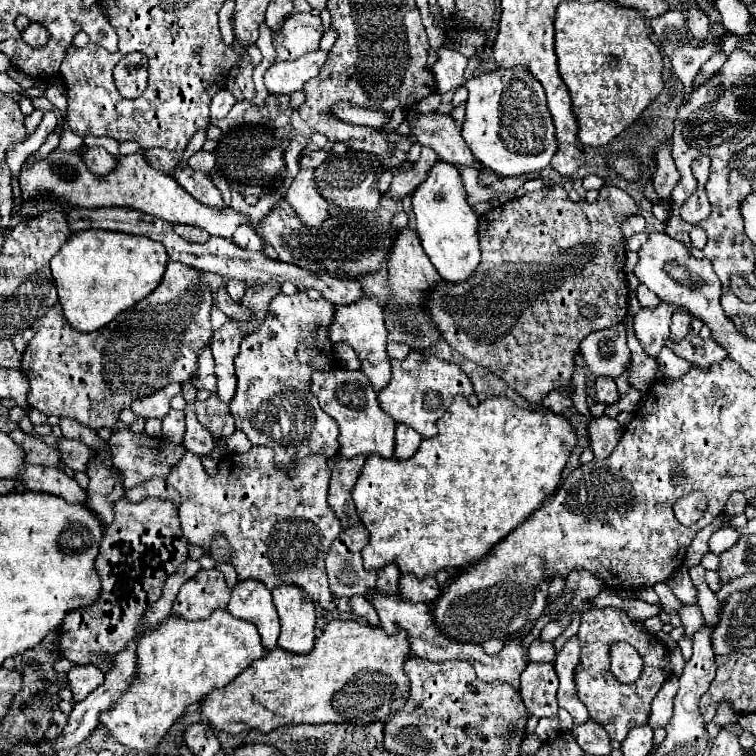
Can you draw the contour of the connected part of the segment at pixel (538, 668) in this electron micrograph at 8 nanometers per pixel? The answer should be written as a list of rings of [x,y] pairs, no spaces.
[[[528,663],[520,677],[520,695],[530,715],[554,717],[558,677],[552,663]]]

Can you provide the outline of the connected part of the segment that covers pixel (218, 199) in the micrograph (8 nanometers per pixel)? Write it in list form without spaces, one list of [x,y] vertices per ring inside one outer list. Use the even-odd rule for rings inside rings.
[[[190,167],[186,169],[174,169],[172,177],[192,195],[196,197],[198,203],[202,205],[210,205],[212,209],[226,209],[226,203],[222,199],[222,193],[218,191],[218,187],[210,181],[210,177],[206,173],[200,171],[192,171]]]

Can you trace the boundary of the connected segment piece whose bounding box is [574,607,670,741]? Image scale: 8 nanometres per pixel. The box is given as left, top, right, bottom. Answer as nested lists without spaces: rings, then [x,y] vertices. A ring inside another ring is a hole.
[[[602,607],[602,609],[584,611],[578,639],[582,645],[582,657],[580,657],[580,663],[574,671],[578,699],[586,705],[590,719],[594,723],[602,725],[612,739],[624,741],[626,733],[632,727],[640,727],[640,725],[648,723],[650,703],[652,703],[654,695],[660,691],[662,683],[670,675],[670,651],[666,649],[666,645],[662,645],[652,635],[640,633],[632,625],[628,615],[616,607]],[[614,641],[626,641],[626,643],[634,645],[638,649],[638,653],[642,655],[646,669],[642,671],[642,677],[636,683],[624,685],[624,683],[616,681],[616,677],[610,673],[608,651]]]

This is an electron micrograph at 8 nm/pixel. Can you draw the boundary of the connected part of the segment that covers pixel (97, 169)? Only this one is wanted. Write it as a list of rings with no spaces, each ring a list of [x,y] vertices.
[[[92,147],[92,149],[86,149],[84,163],[96,177],[104,177],[118,167],[118,157],[110,155],[104,147]]]

